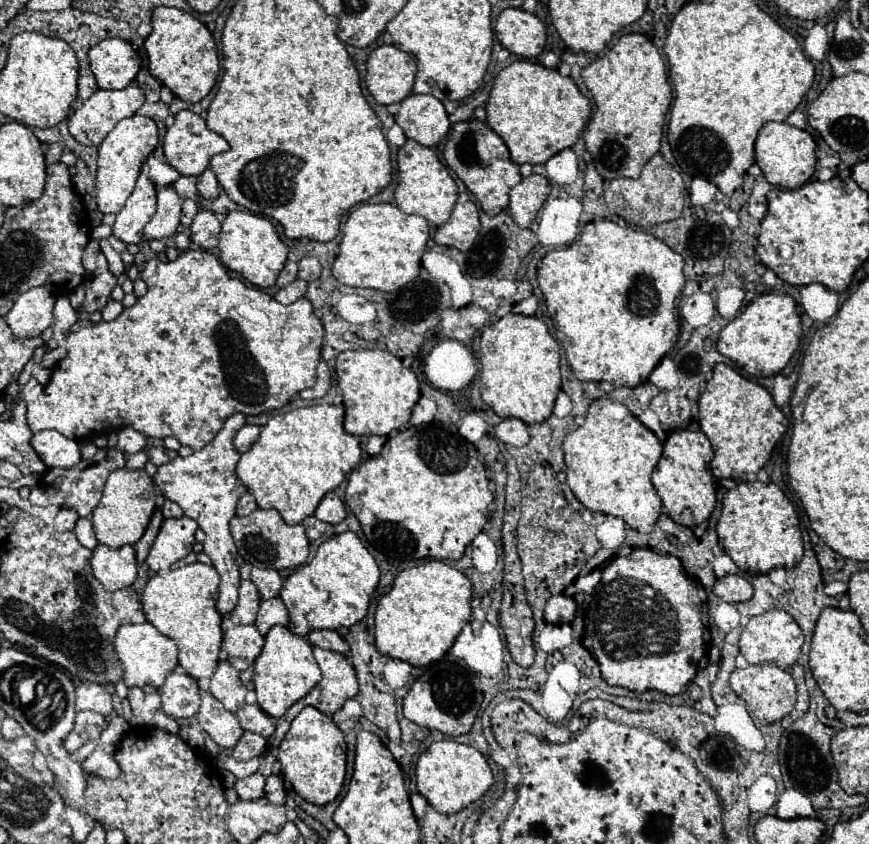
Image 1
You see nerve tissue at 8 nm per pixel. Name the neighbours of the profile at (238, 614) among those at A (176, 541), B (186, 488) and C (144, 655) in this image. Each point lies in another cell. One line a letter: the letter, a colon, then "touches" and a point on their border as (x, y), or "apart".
A: apart
B: touches (237, 600)
C: apart

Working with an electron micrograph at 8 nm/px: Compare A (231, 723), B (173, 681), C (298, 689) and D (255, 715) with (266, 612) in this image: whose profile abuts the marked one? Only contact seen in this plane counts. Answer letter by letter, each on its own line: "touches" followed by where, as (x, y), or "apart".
A: apart
B: apart
C: touches (276, 624)
D: apart

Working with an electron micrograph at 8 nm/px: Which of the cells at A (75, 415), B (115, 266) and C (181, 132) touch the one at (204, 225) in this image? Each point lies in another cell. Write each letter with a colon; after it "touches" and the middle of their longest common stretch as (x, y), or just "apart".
A: touches (203, 248)
B: apart
C: apart

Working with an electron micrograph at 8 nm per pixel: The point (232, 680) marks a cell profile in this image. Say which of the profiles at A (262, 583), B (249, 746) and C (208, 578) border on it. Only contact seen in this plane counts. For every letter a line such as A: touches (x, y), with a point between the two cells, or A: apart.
A: apart
B: apart
C: touches (215, 669)

